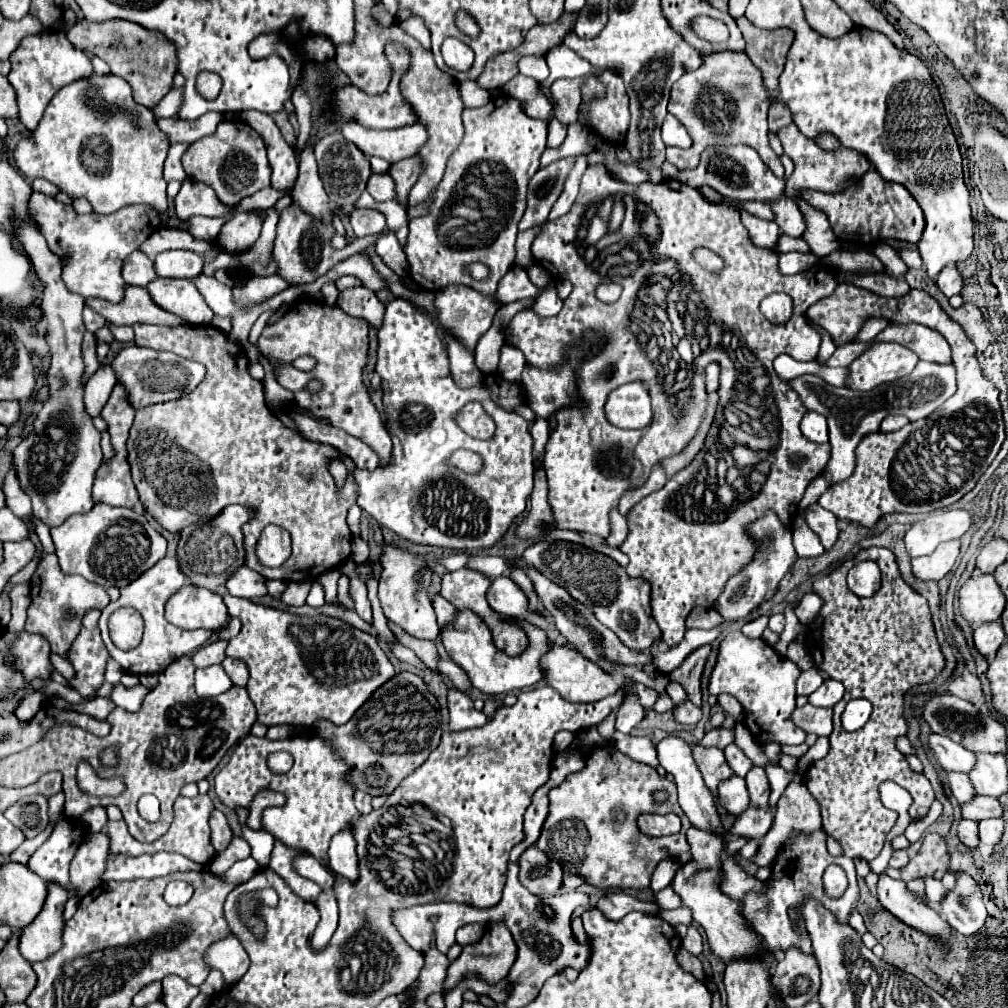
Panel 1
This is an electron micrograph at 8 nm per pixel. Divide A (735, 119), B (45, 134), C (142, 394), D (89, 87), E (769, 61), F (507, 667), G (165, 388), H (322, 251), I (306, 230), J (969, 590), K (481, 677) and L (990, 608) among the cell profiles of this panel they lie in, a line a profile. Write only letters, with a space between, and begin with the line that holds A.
A
B D
C G
E
F K
H I
J L

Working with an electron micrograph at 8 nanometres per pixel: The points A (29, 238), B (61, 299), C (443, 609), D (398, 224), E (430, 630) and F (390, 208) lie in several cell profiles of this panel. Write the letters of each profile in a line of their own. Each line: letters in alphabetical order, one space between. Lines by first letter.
A B
C
D F
E

